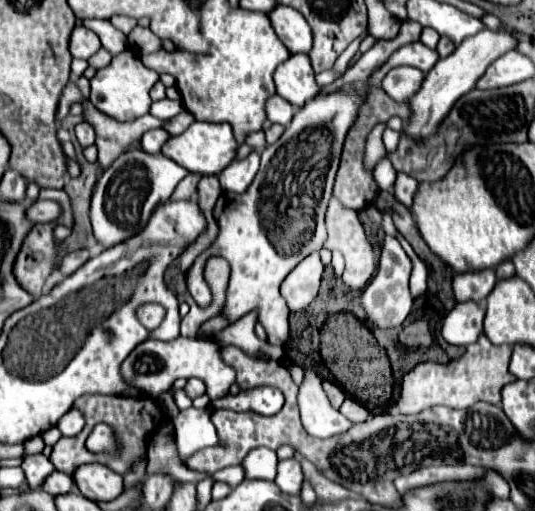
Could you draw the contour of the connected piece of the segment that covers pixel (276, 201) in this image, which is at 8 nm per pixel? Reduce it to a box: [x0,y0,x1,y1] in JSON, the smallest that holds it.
[186,42,440,346]

